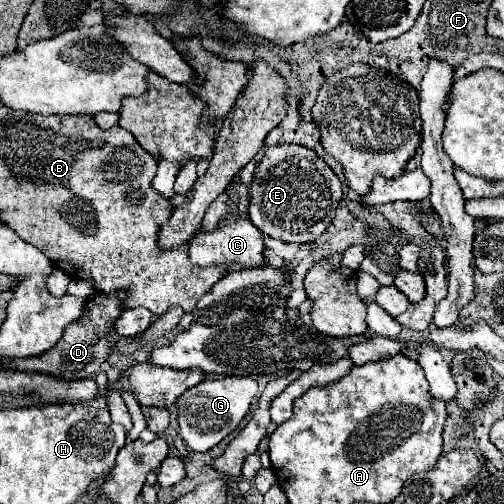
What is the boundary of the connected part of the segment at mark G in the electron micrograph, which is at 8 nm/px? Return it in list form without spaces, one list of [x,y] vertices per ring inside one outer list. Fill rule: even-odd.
[[[225,376],[207,378],[197,386],[183,392],[177,400],[179,408],[179,436],[193,452],[207,452],[219,444],[229,432],[233,432],[243,416],[249,412],[253,398],[257,396],[257,382],[249,376]]]

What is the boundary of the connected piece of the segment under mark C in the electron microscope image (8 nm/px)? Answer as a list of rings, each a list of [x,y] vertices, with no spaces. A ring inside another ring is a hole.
[[[237,178],[229,184],[227,192],[227,208],[229,214],[217,224],[217,228],[209,232],[197,232],[189,242],[189,260],[193,266],[211,266],[211,264],[225,264],[227,270],[245,270],[245,268],[261,268],[265,266],[265,242],[263,234],[251,224],[247,216],[247,208],[251,204],[249,184],[239,182]],[[243,206],[243,210],[241,210]]]

